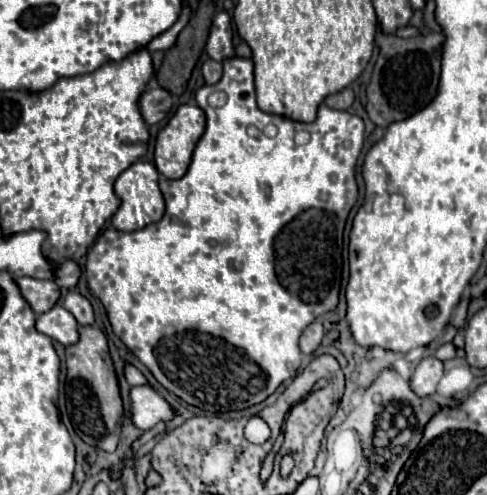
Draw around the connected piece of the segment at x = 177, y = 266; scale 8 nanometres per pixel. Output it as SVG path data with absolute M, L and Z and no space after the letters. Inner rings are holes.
M227 58L223 60L223 78L215 86L203 86L197 90L195 100L199 108L207 116L207 128L193 152L191 166L187 174L179 180L159 178L161 192L167 202L165 216L135 232L121 232L115 228L105 228L93 248L87 254L85 274L89 288L95 296L103 302L111 328L115 336L139 358L139 362L155 376L155 380L169 388L175 396L181 396L187 404L193 404L205 412L233 412L243 410L253 404L263 402L269 394L277 390L281 382L295 376L301 364L301 350L299 350L299 336L311 320L317 320L321 314L333 310L339 300L339 286L341 286L341 246L343 246L343 228L345 220L357 202L357 184L355 184L355 164L359 152L363 148L363 120L359 116L351 116L347 112L339 112L329 108L327 104L319 106L317 120L313 124L299 124L287 120L283 116L265 114L257 108L255 102L255 86L253 86L253 62L249 58ZM215 90L223 90L227 94L227 104L221 108L211 108L207 104L207 96ZM307 130L311 140L305 146L297 146L293 142L295 132Z

